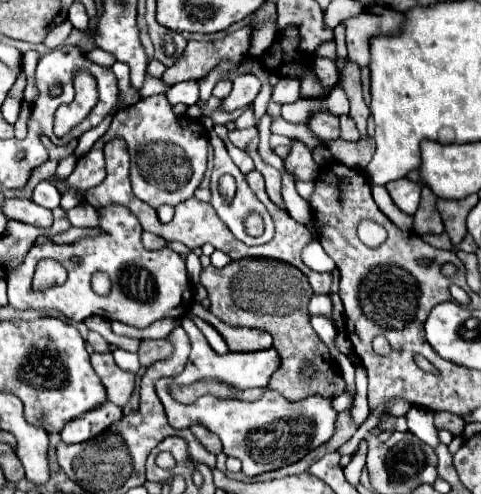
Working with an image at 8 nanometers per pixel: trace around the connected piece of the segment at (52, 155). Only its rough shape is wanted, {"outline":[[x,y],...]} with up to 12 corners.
{"outline":[[45,136],[43,146],[49,160],[59,162],[74,153],[77,140],[66,146],[55,146]]}

